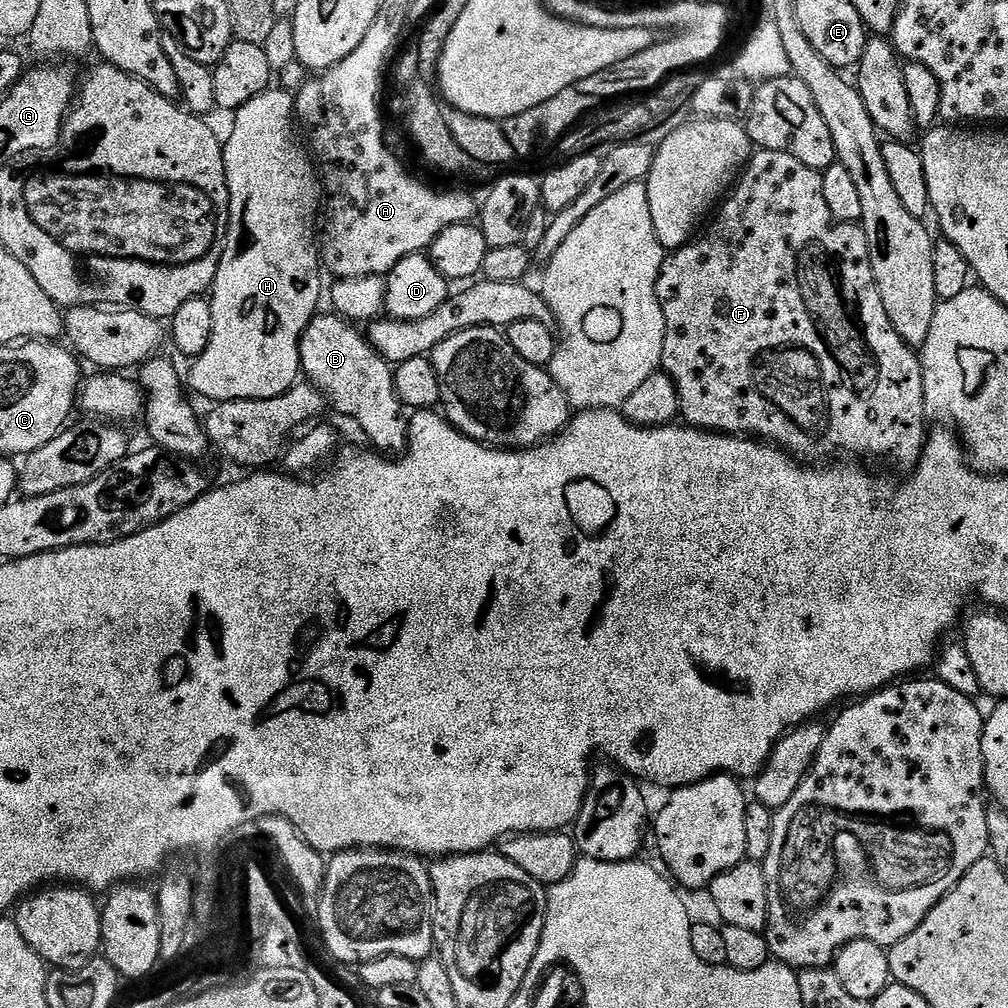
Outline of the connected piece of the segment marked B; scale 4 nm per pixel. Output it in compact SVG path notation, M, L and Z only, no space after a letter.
M318 314L300 338L300 367L325 398L364 431L371 447L380 454L400 454L408 446L406 409L394 386L394 368L374 350L367 335L355 323L335 314Z

